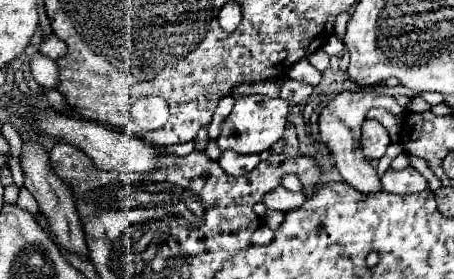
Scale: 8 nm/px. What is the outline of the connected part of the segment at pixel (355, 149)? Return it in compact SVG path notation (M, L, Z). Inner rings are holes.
M341 92L335 98L331 98L325 104L325 110L319 116L319 134L323 138L323 142L327 142L327 146L331 148L331 154L335 158L335 166L339 170L339 174L343 176L343 180L357 188L357 192L363 194L371 194L371 192L379 192L381 188L381 178L377 176L377 170L365 160L363 150L359 146L359 138L361 138L361 124L365 120L367 110L371 108L387 108L389 112L393 112L399 118L407 116L407 108L401 108L395 98L391 96L379 96L375 92Z

